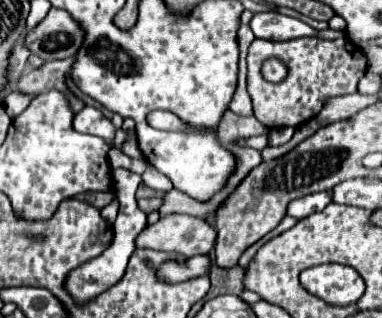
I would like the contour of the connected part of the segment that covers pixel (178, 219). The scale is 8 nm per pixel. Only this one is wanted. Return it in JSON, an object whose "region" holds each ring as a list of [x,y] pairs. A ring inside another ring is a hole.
{"region":[[[168,214],[162,216],[156,224],[146,226],[138,234],[136,246],[196,256],[208,254],[208,250],[214,246],[214,240],[216,230],[208,226],[204,220],[198,220],[194,216]]]}

